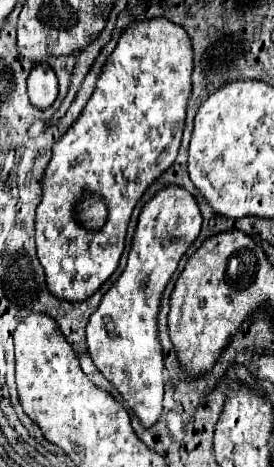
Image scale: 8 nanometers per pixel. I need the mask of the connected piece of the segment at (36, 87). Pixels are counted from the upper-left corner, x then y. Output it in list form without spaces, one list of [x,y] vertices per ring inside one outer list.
[[[35,64],[27,78],[29,100],[35,108],[45,110],[57,98],[57,76],[49,64]]]

